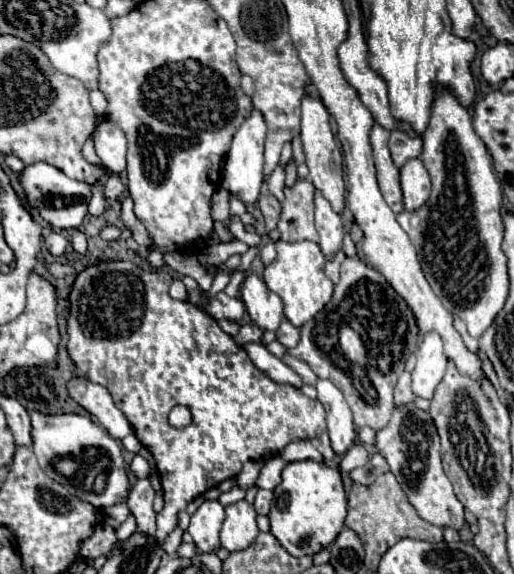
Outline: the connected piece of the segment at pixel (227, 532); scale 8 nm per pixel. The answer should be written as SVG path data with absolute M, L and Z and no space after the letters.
M239 500L231 506L225 508L225 520L223 520L223 528L221 528L221 546L227 548L229 552L235 552L235 550L245 550L259 534L259 528L257 528L257 522L255 522L257 514L253 510L253 506L247 502L247 500Z

